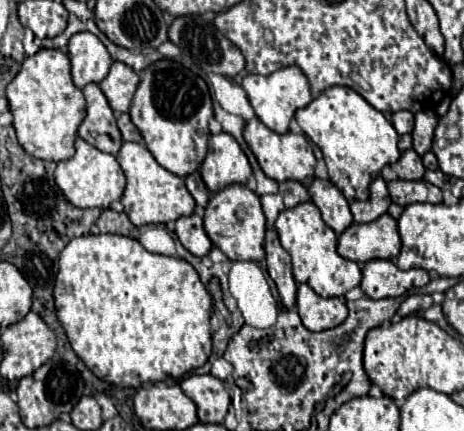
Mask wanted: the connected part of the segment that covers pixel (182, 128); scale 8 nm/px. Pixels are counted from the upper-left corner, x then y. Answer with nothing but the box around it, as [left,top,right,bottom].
[129,59,213,177]

